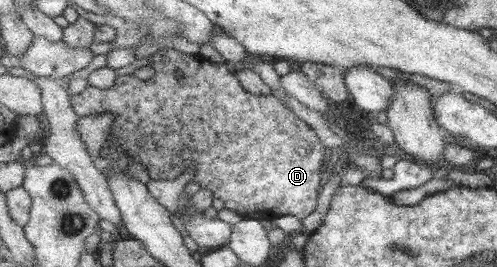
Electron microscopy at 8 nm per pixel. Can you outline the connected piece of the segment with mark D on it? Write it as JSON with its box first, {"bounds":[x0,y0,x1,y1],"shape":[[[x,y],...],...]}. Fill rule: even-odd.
{"bounds":[71,47,326,221],"shape":[[[168,47],[159,49],[157,53],[150,57],[150,64],[148,65],[153,67],[155,73],[149,79],[141,80],[133,75],[121,75],[117,77],[115,86],[112,86],[112,88],[102,90],[95,86],[88,85],[88,87],[80,93],[71,94],[71,103],[78,116],[104,114],[105,112],[111,112],[115,116],[109,140],[106,144],[110,150],[114,151],[117,146],[118,148],[123,148],[129,160],[135,160],[145,167],[150,180],[176,180],[189,170],[189,168],[195,168],[193,181],[197,182],[201,188],[210,190],[213,195],[212,198],[222,200],[225,206],[224,208],[234,210],[236,214],[243,216],[244,219],[272,221],[286,215],[297,216],[302,219],[308,218],[308,216],[316,210],[318,196],[320,196],[322,187],[320,186],[320,168],[322,168],[322,164],[324,164],[326,148],[324,148],[324,144],[320,142],[318,134],[316,134],[304,120],[300,120],[300,118],[283,103],[282,99],[273,94],[268,96],[252,94],[251,91],[243,87],[243,83],[240,82],[239,75],[236,71],[232,72],[228,66],[213,63],[212,59],[205,58],[201,54],[198,56],[191,55]],[[170,132],[202,132],[202,134],[170,134]]]}

